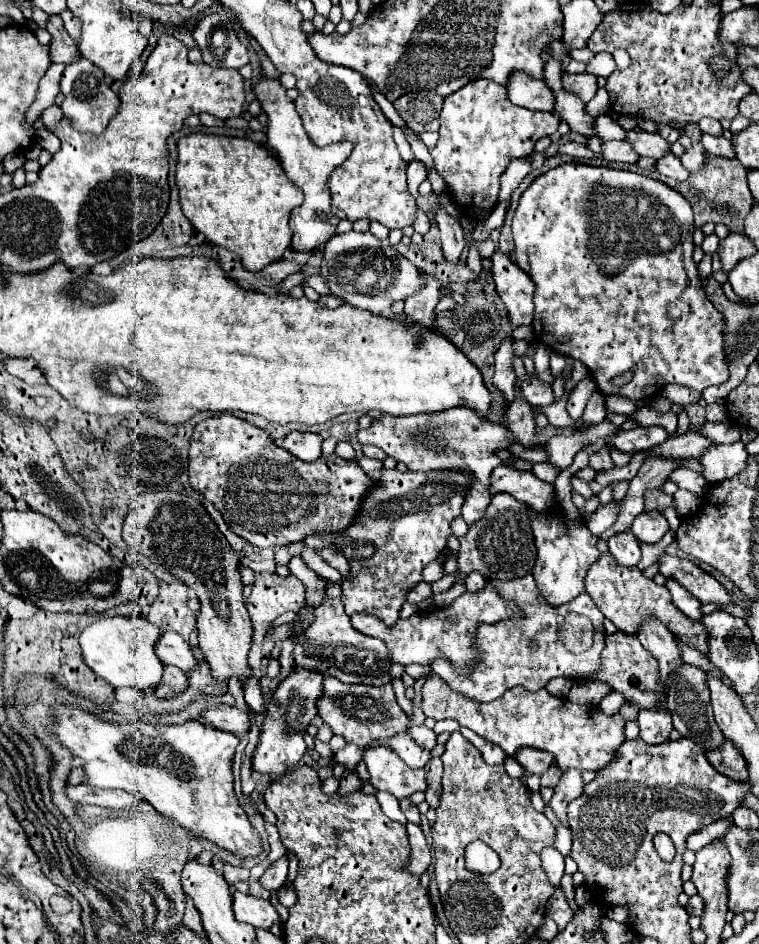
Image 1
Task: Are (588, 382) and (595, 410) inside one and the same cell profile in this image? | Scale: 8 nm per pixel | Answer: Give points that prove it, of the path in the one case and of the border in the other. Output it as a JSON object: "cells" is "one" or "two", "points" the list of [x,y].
{"cells":"two","points":[[582,418],[591,394],[597,389]]}

